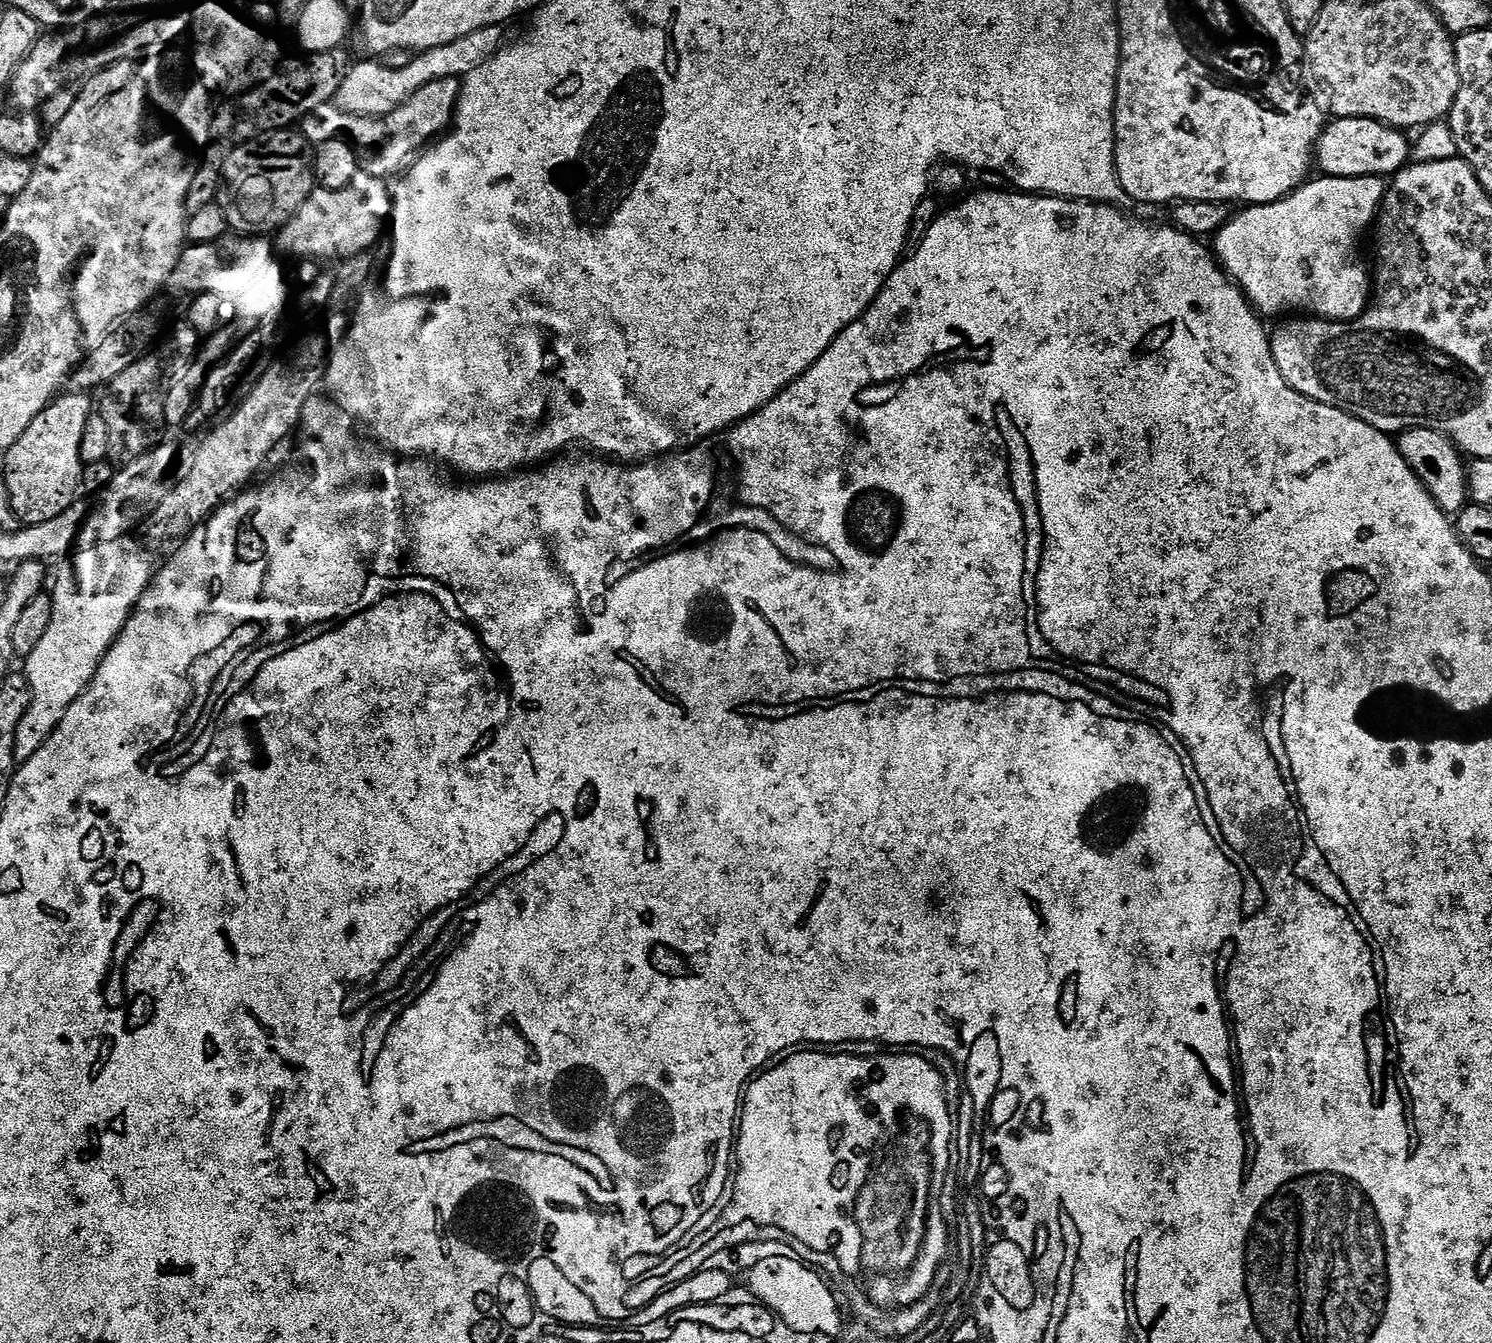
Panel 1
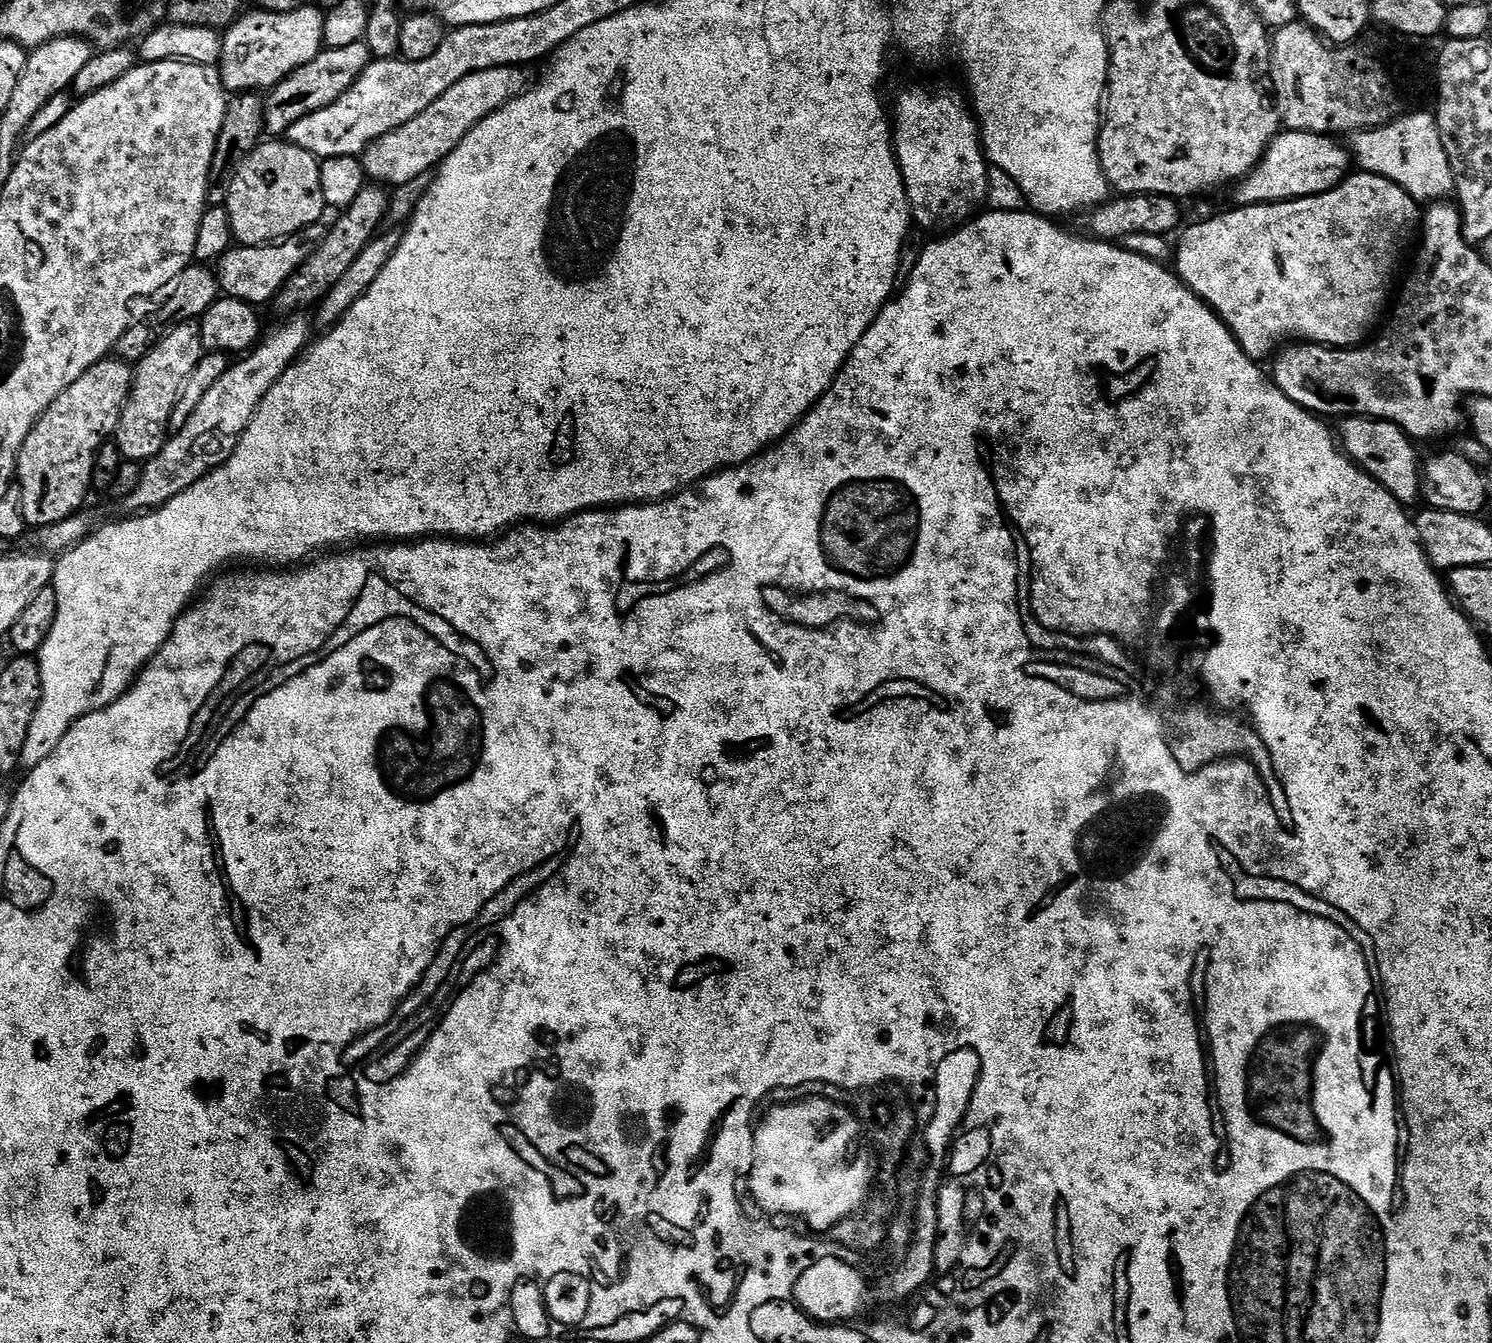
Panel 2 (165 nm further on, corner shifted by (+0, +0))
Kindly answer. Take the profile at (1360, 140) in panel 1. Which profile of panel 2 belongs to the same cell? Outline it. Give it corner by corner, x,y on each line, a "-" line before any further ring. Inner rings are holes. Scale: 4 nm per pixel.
1281,131
1276,139
1269,144
1255,170
1235,185
1235,203
1240,206
1246,204
1277,204
1283,200
1297,200
1303,196
1317,196
1330,191
1332,188
1337,188
1349,175
1350,169
1348,167
1353,167
1354,164
1349,149
1345,145
1343,148
1338,141
1339,139
1331,136
1314,134
1313,132

